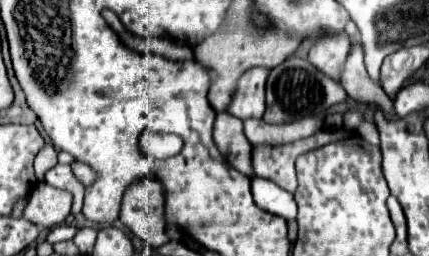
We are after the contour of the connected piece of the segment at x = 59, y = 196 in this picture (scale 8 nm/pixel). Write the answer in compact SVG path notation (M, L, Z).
M39 183L31 193L23 217L39 225L39 229L43 227L51 229L67 219L67 215L71 213L71 203L73 195L69 191L51 187L47 183Z

